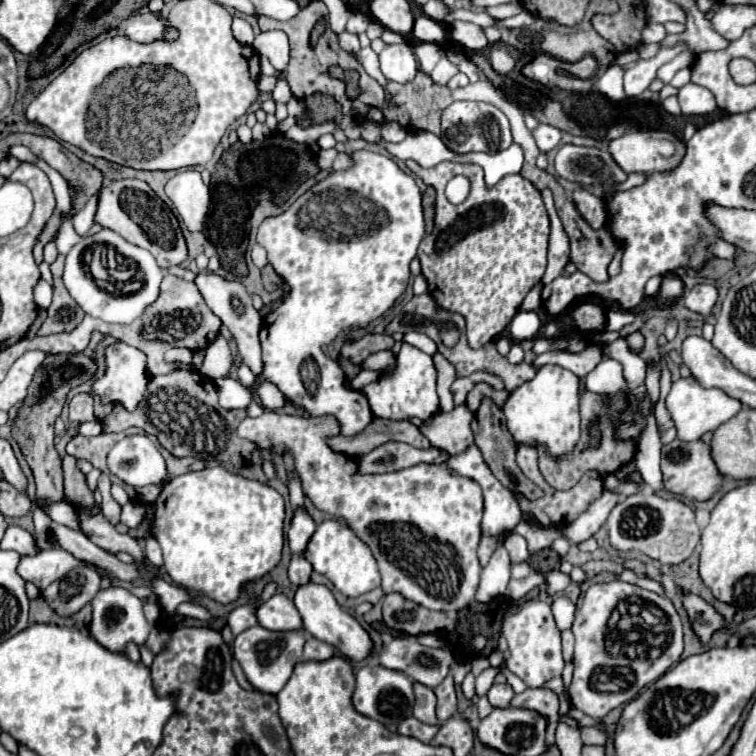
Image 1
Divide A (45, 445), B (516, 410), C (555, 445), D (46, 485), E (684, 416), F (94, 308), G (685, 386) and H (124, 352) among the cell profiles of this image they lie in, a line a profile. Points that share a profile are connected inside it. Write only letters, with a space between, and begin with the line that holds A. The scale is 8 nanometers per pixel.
A D
B C
E G
F
H

